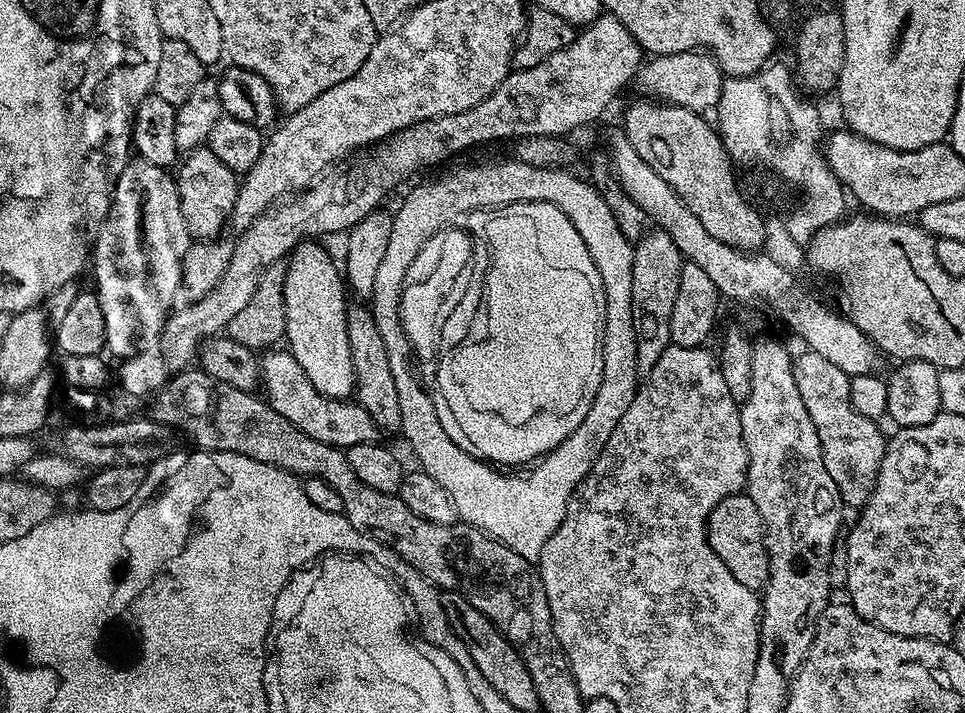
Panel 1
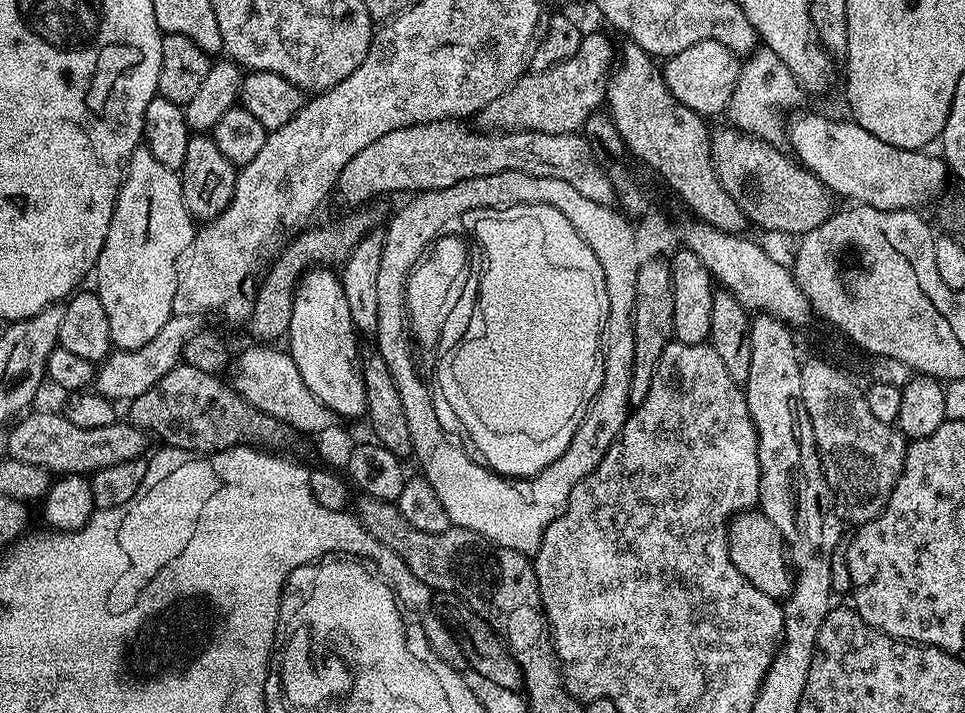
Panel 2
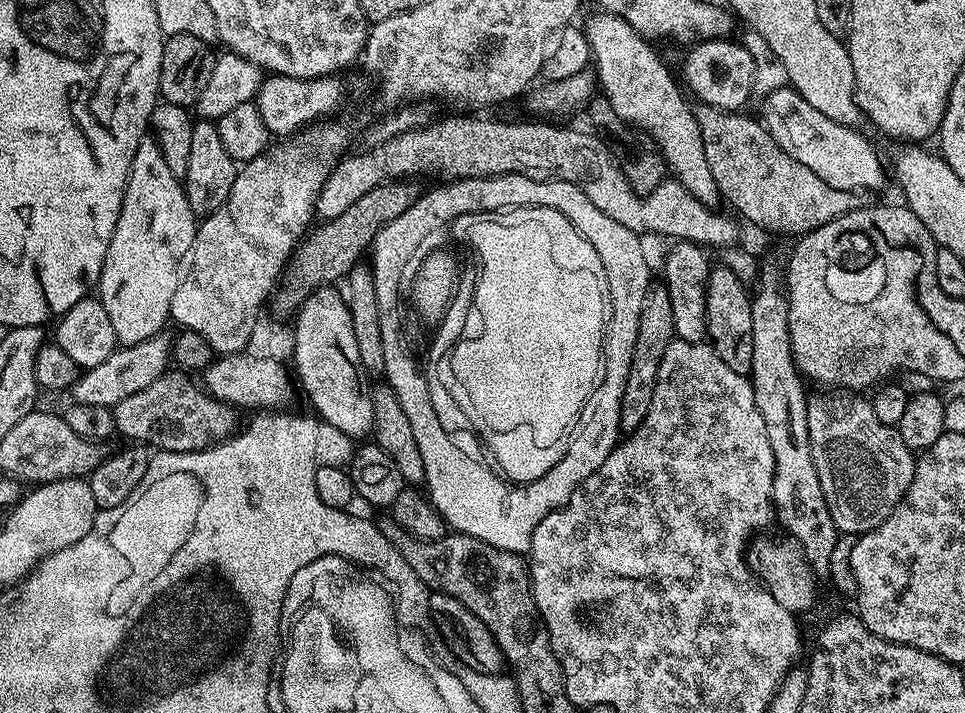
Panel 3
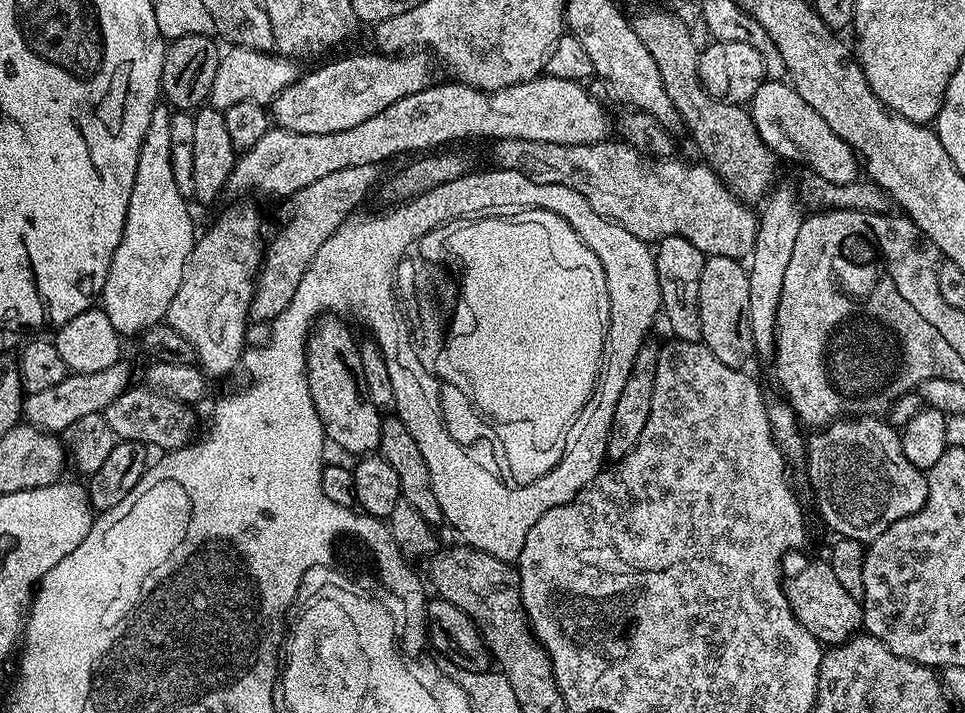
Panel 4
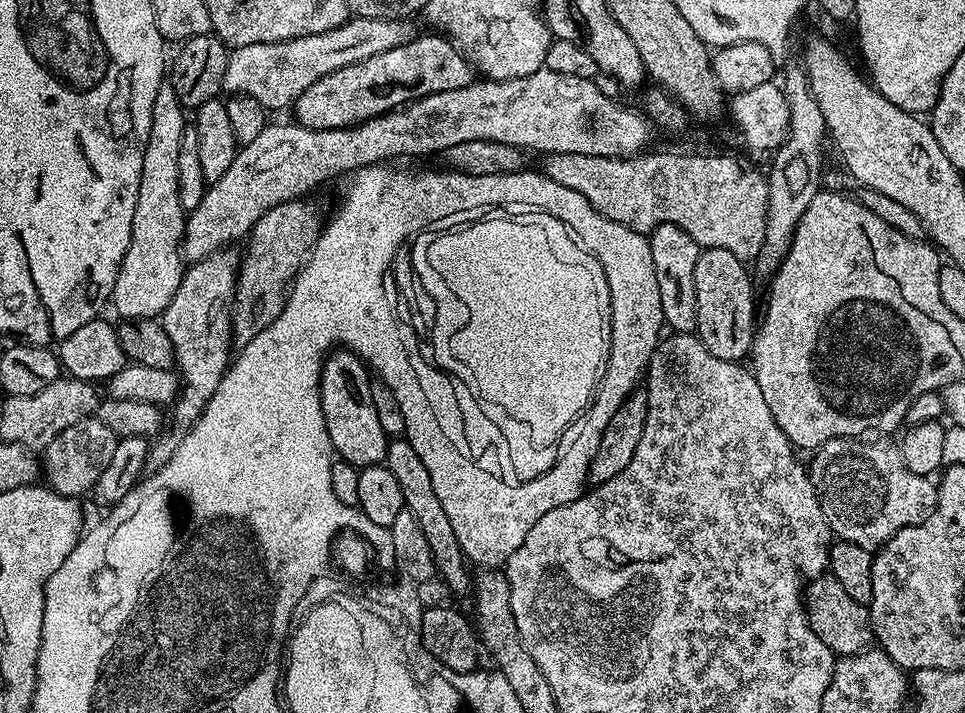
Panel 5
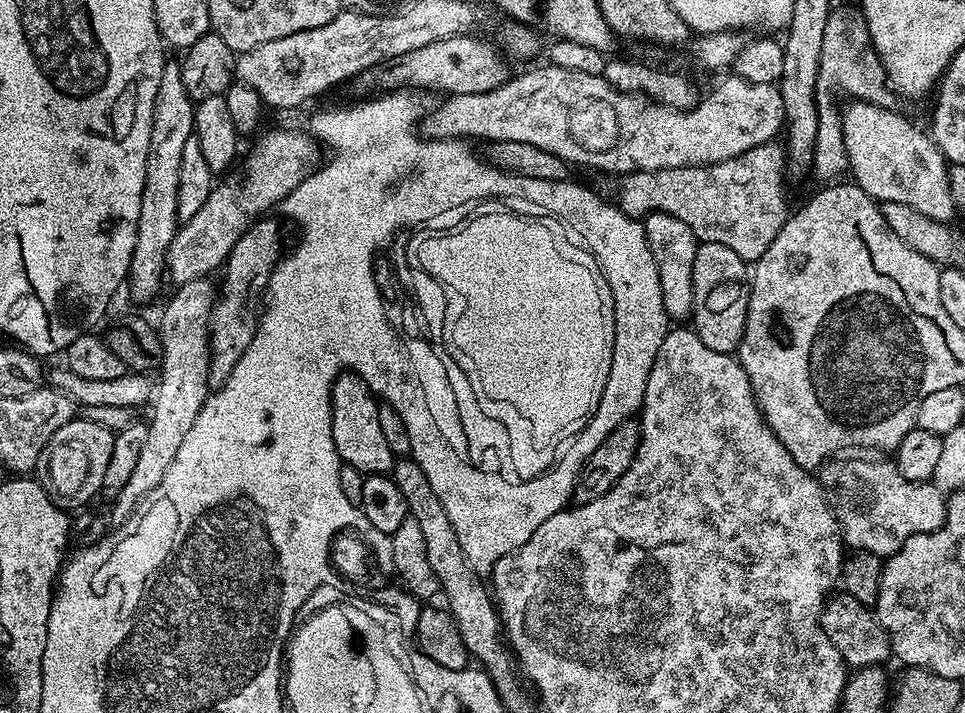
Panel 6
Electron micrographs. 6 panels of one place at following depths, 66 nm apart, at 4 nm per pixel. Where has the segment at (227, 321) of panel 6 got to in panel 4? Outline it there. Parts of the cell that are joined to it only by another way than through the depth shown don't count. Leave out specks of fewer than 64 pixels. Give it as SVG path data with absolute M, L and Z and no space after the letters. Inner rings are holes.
M375 164L346 166L346 170L334 170L334 174L326 174L318 178L318 182L310 182L310 186L302 186L302 190L281 203L284 205L280 208L280 225L272 240L270 236L267 241L264 258L256 274L256 289L248 311L249 321L256 323L257 320L267 325L276 320L286 306L290 306L290 298L294 298L294 290L298 290L298 282L302 282L322 242L333 236L345 220L359 209L356 207L367 196L368 187L377 183L376 172L378 168Z

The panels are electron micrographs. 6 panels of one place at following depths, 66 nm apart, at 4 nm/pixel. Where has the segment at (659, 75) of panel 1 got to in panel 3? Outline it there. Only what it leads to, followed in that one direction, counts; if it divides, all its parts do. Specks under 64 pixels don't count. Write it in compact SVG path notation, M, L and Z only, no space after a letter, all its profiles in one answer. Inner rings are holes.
M732 38L701 39L689 47L693 48L689 50L688 57L684 60L683 87L693 97L696 95L695 99L699 103L709 104L711 108L720 108L724 112L743 109L745 107L743 104L754 96L756 86L758 60L756 64L751 50L735 44L734 41Z

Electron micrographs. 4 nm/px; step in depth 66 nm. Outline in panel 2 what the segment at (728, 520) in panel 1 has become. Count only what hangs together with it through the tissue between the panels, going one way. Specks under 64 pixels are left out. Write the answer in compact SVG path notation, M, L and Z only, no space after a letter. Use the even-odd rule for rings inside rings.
M749 510L732 517L728 526L728 553L730 562L738 566L738 574L742 574L750 586L762 590L762 594L780 602L792 592L794 569L788 559L788 549L778 526L774 526L763 512Z

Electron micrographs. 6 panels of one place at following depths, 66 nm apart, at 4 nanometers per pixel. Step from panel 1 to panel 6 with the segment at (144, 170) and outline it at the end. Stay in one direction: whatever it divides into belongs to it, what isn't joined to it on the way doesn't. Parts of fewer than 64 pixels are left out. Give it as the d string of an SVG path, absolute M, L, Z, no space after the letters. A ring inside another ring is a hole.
M165 63L162 78L158 82L158 94L154 98L154 114L150 126L150 150L146 158L146 182L142 186L142 214L138 214L138 242L134 242L134 258L128 271L127 291L132 291L136 300L150 300L166 280L166 261L170 242L174 242L174 234L178 227L178 170L182 170L182 146L186 146L186 138L194 134L194 102L182 86L182 70L179 63Z

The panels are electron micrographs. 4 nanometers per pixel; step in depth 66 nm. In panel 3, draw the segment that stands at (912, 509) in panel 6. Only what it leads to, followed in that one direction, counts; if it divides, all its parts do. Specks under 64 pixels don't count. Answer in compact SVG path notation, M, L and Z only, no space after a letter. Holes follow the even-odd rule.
M844 390L839 394L828 394L832 396L812 396L808 402L808 441L810 442L810 450L814 458L814 470L818 474L818 482L822 486L822 494L828 503L830 510L830 518L834 522L837 533L863 534L874 530L882 522L886 522L886 518L890 515L899 504L904 501L904 496L908 492L910 482L914 478L914 470L916 469L917 457L906 446L906 442L902 442L899 431L893 425L878 422L878 414L874 414L871 403L867 399L863 400L863 395L853 394L851 391Z

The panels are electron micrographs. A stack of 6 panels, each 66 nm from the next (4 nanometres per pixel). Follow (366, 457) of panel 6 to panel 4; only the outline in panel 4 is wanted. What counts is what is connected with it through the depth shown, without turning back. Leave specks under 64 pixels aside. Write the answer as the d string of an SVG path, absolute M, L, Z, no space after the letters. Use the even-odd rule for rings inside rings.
M326 314L320 318L313 325L311 332L308 333L308 385L310 386L310 394L314 398L314 406L318 410L318 418L322 422L324 427L324 435L329 441L332 440L341 448L344 452L353 452L353 457L359 458L361 456L366 456L375 453L380 446L380 422L382 419L382 414L374 406L374 402L370 402L370 394L366 390L366 378L362 378L362 354L360 353L360 346L357 337L352 337L352 332L343 324L341 317L336 314Z

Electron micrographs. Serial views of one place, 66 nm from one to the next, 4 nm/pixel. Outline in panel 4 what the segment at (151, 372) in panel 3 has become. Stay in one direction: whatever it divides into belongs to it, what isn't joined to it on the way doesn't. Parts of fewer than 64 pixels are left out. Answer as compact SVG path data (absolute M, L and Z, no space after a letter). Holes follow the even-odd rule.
M127 359L114 362L114 366L106 366L106 370L98 370L94 374L82 374L73 372L58 386L50 386L50 390L38 390L27 393L24 401L23 419L35 428L41 428L44 432L62 434L78 418L86 418L86 414L95 412L103 413L105 408L118 398L133 383L132 368L127 364Z

